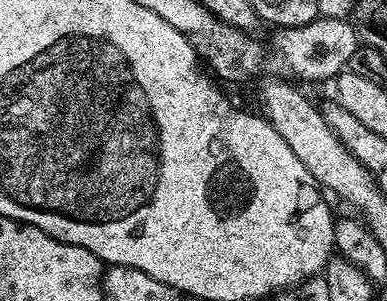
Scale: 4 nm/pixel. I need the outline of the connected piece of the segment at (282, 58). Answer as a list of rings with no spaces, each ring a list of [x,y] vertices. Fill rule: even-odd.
[[[319,16],[311,24],[283,26],[272,31],[269,46],[273,49],[273,62],[279,69],[289,69],[294,79],[305,82],[325,82],[336,79],[346,69],[356,52],[359,39],[352,21],[345,18]],[[305,81],[305,82],[304,82]]]

